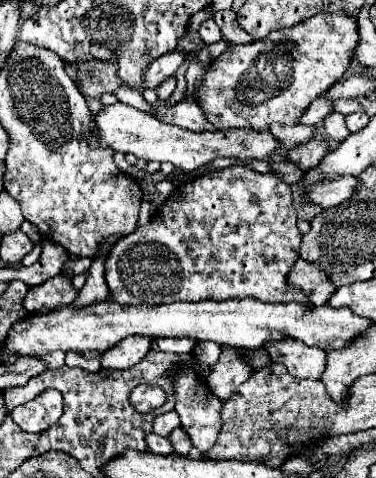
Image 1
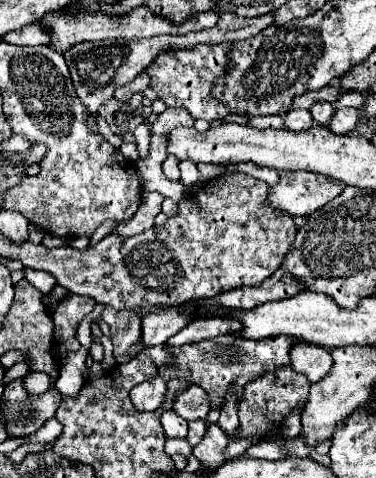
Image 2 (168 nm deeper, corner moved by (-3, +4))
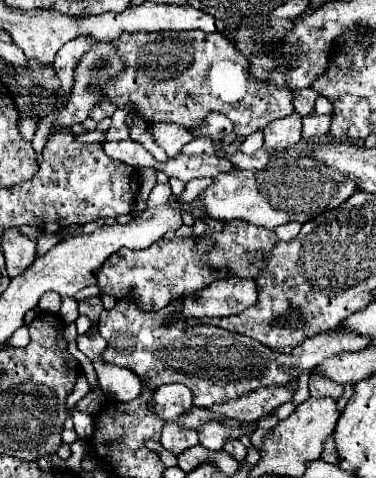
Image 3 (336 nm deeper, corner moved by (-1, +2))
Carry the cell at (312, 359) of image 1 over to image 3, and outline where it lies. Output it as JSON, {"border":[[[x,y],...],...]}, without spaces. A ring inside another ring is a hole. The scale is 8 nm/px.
{"border":[[[310,371],[310,395],[312,397],[334,397],[334,399],[340,399],[342,397],[342,385],[324,377],[324,375],[318,375],[314,371]]]}

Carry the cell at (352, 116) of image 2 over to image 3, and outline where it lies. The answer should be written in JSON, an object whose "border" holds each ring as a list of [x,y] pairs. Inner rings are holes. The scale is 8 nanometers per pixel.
{"border":[[[310,115],[302,119],[302,137],[322,137],[330,131],[332,125],[332,115]]]}

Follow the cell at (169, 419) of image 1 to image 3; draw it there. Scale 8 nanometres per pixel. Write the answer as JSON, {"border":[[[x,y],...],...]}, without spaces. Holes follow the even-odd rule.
{"border":[[[164,423],[160,443],[164,449],[178,455],[188,447],[198,445],[198,433],[196,429],[186,429],[186,427],[180,427],[178,423]]]}

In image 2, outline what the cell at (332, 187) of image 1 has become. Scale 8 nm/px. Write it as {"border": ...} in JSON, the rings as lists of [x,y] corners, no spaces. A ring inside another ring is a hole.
{"border":[[[282,171],[280,181],[268,189],[268,205],[292,217],[308,217],[316,209],[338,197],[344,187],[346,185],[342,181],[324,177],[320,173],[316,175],[308,171]]]}

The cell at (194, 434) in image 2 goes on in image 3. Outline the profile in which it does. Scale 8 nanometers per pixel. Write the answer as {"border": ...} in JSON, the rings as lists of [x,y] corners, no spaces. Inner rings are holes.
{"border":[[[206,421],[202,423],[196,431],[198,431],[198,441],[202,447],[210,449],[210,451],[220,451],[224,441],[230,437],[240,437],[240,435],[250,435],[256,429],[256,425],[244,425],[242,429],[234,429],[234,427],[226,427],[220,425],[216,421]]]}

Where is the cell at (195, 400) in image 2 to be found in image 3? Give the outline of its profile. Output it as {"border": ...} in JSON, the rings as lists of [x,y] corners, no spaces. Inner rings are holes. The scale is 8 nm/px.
{"border":[[[170,383],[170,385],[158,387],[154,393],[154,399],[150,403],[150,409],[154,413],[158,413],[164,421],[178,421],[192,407],[194,407],[192,391],[180,383]]]}

